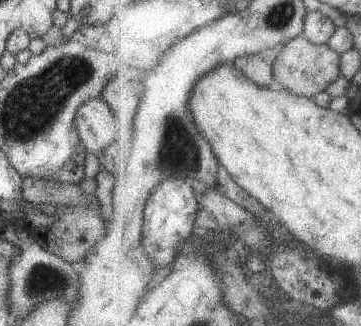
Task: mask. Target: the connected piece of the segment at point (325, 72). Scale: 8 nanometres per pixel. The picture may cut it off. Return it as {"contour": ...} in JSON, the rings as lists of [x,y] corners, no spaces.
{"contour":[[[304,36],[295,38],[275,53],[274,74],[289,91],[314,98],[317,94],[326,92],[328,86],[341,78],[342,64],[343,56],[329,44],[314,44]]]}

